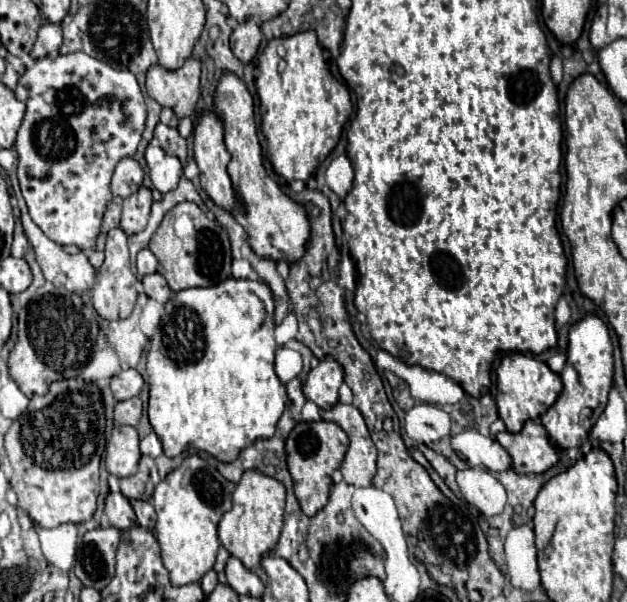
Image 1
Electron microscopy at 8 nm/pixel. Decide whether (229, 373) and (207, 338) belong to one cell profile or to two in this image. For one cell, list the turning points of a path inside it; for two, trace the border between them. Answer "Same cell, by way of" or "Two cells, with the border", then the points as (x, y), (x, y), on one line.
Same cell, by way of (220, 353)

